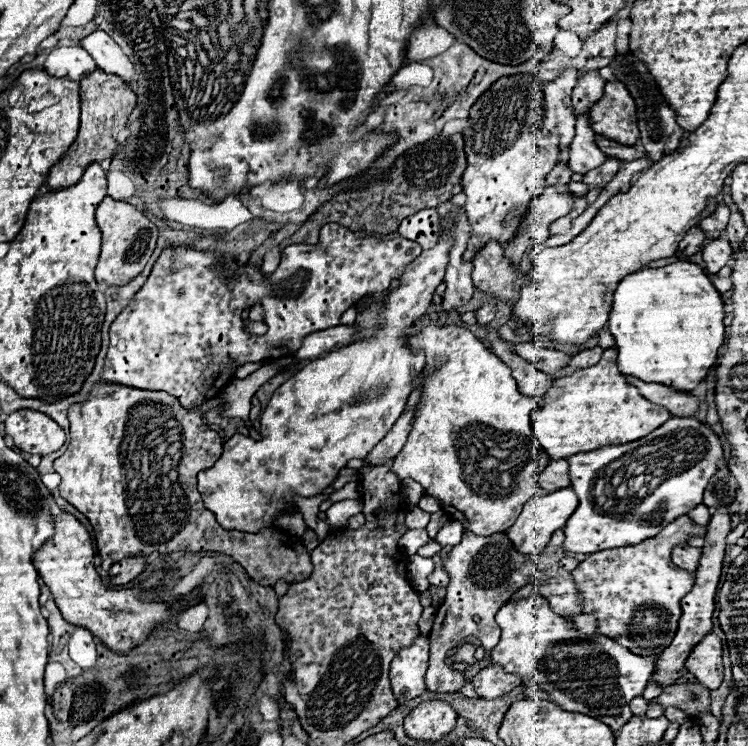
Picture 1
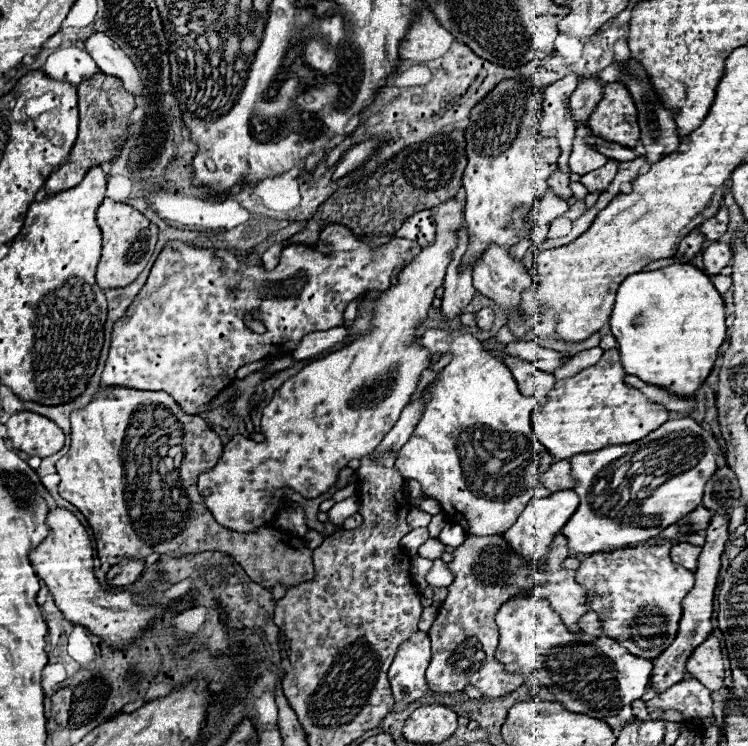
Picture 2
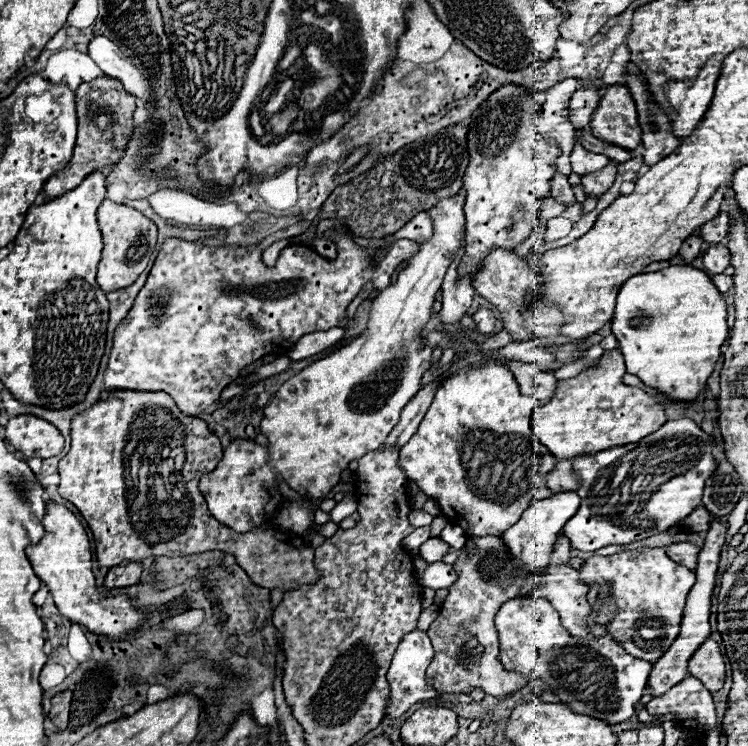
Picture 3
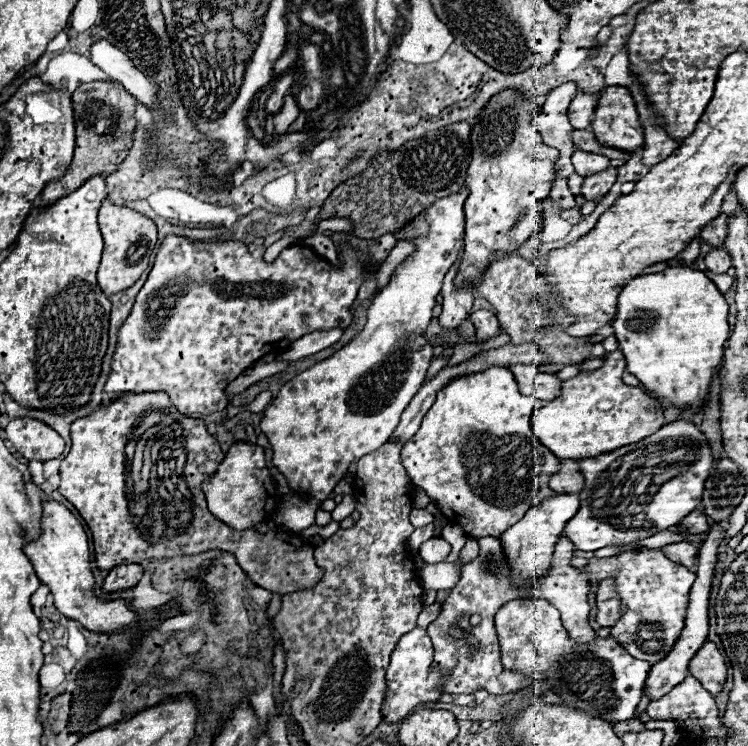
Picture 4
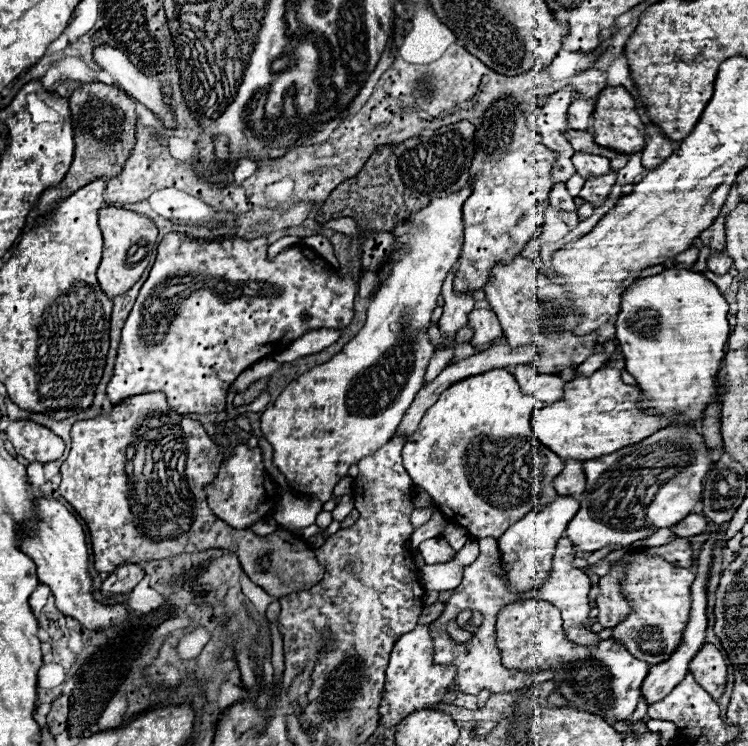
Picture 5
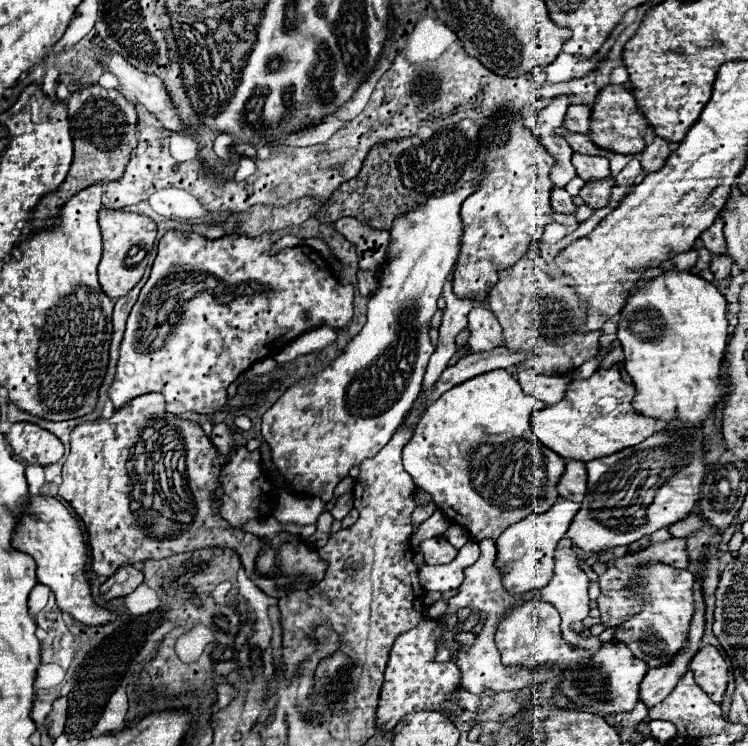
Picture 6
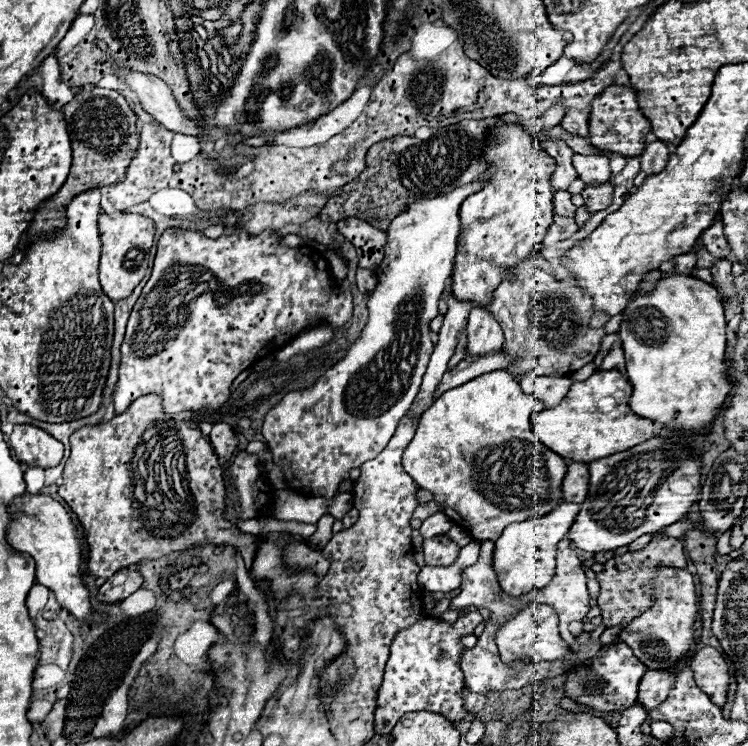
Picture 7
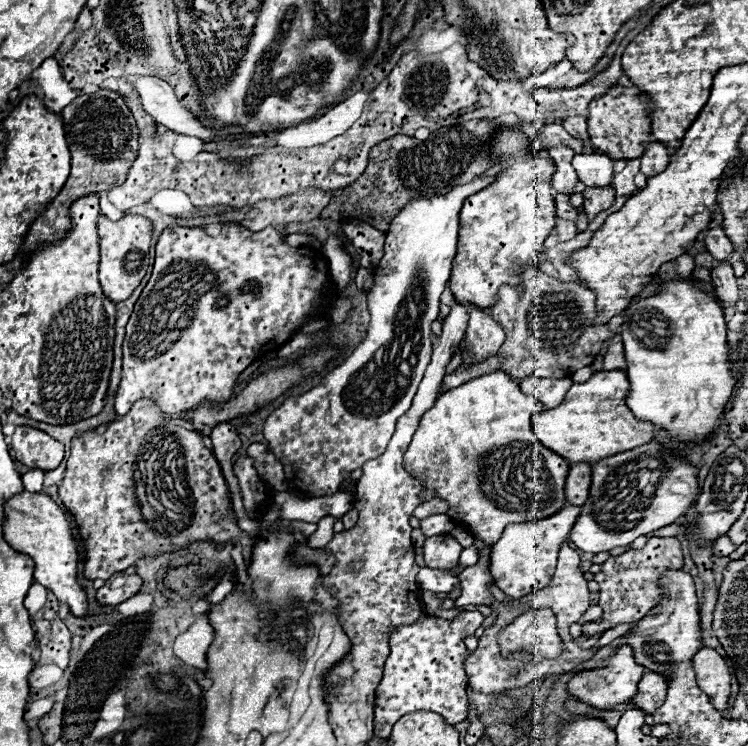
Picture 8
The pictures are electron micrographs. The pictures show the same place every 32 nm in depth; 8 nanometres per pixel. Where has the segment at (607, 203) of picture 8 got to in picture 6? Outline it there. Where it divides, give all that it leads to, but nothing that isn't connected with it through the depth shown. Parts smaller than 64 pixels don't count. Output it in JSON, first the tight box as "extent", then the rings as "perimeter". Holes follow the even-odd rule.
{"extent":[580,176,614,210],"perimeter":[[[614,176],[586,182],[584,188],[580,190],[580,196],[584,198],[584,202],[590,208],[594,208],[594,210],[596,208],[604,208],[604,204],[608,204],[608,198],[610,198],[610,192],[612,192],[612,184],[614,184]]]}

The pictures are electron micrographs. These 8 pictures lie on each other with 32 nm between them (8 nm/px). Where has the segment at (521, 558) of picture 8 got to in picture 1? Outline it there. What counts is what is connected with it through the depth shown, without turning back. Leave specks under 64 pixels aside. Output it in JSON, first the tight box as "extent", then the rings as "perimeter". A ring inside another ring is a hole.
{"extent":[508,488,578,554],"perimeter":[[[562,488],[556,492],[550,492],[546,496],[534,496],[522,510],[522,514],[518,516],[518,520],[514,522],[512,528],[508,528],[508,538],[514,542],[514,546],[522,552],[522,554],[540,554],[544,550],[544,546],[550,542],[550,536],[558,530],[564,528],[564,524],[568,522],[568,516],[572,516],[572,512],[576,510],[578,504],[578,496],[574,494],[574,490]]]}

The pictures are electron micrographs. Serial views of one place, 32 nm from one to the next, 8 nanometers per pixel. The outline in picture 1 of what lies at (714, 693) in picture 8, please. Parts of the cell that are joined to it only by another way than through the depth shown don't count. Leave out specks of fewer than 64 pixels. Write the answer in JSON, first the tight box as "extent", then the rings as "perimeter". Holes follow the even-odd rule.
{"extent":[686,632,722,690],"perimeter":[[[710,632],[706,634],[686,658],[686,670],[690,670],[696,680],[708,688],[716,690],[722,684],[722,640]]]}

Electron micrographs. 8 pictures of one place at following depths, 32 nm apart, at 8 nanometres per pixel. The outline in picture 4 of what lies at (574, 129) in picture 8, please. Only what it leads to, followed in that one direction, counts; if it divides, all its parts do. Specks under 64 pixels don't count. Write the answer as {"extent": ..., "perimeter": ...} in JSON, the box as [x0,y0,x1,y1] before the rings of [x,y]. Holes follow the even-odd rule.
{"extent":[570,90,600,130],"perimeter":[[[578,90],[576,96],[572,98],[570,102],[570,124],[576,128],[576,130],[586,130],[592,122],[592,112],[596,108],[596,100],[600,98],[600,94],[588,94],[588,92],[582,92]]]}

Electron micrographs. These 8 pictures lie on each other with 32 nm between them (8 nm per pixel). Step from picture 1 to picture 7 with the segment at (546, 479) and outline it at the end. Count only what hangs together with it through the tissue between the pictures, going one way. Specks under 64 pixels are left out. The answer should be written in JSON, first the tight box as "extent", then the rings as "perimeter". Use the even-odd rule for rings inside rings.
{"extent":[562,464,588,504],"perimeter":[[[568,464],[566,476],[562,480],[562,496],[568,502],[582,504],[588,492],[588,466],[586,464]]]}

